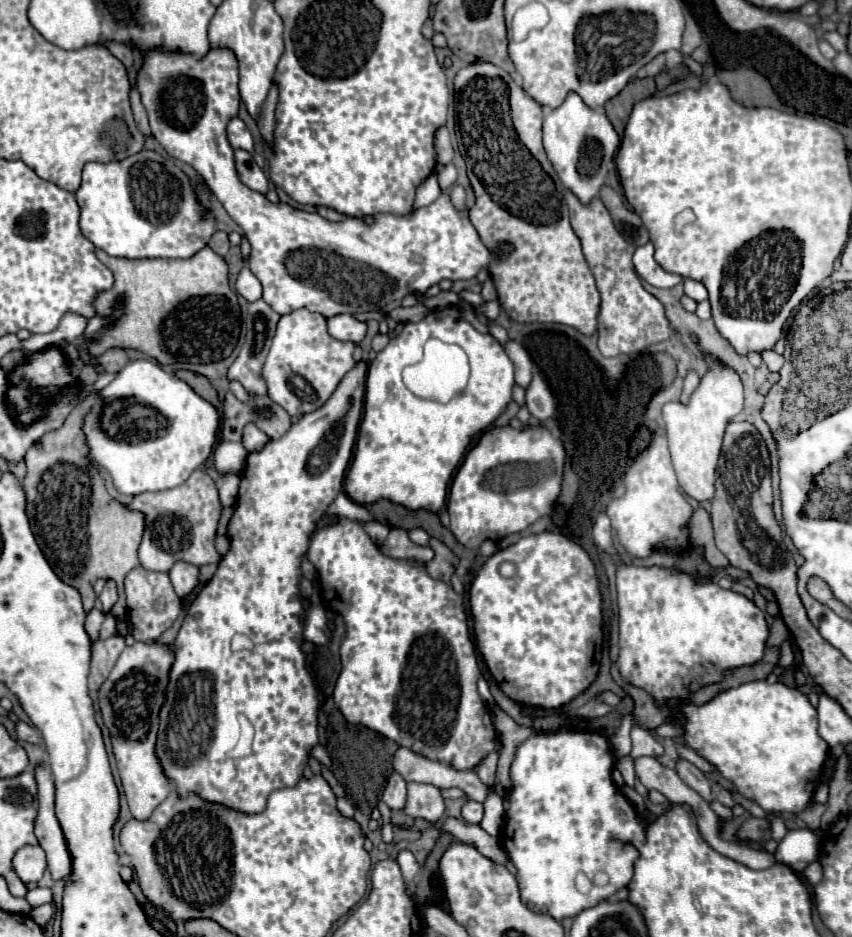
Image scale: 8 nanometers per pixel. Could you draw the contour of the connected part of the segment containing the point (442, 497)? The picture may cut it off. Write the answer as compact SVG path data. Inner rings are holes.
M448 306L430 310L416 324L406 322L402 334L368 364L366 382L364 418L354 460L344 482L346 494L358 504L372 504L384 498L410 510L438 512L446 502L448 482L472 438L490 428L512 400L514 366L496 338L480 334L468 320L464 320L456 306ZM430 336L462 346L470 358L472 372L468 386L448 404L420 400L402 388L402 368L414 364L414 356L422 352L422 344L426 344Z

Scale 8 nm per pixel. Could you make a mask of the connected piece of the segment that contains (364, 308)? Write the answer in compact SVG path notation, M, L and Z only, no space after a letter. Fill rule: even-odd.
M210 50L202 60L180 52L150 52L144 58L144 66L138 70L136 78L138 90L142 94L142 104L150 118L152 136L164 146L164 150L186 164L190 164L210 186L214 196L222 202L232 220L244 230L252 246L248 260L250 270L260 280L264 288L264 302L278 314L288 314L298 308L318 312L326 318L336 314L358 314L384 310L390 302L404 298L410 292L426 292L432 284L440 280L468 280L474 278L480 268L488 268L490 260L496 258L494 252L486 250L480 242L474 226L468 220L468 210L458 212L448 194L440 194L432 204L418 208L408 216L378 214L374 224L364 224L360 218L346 218L342 222L330 222L320 214L310 214L292 208L290 204L272 204L264 194L246 188L234 168L234 150L226 138L226 124L238 114L240 94L238 94L238 68L236 58L230 50Z

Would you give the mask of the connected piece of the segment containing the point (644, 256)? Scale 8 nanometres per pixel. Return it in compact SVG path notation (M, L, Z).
M648 242L646 246L636 248L634 252L634 268L638 272L638 276L656 286L656 288L672 288L676 284L682 282L682 276L678 274L670 274L666 272L656 260L654 260L654 246Z

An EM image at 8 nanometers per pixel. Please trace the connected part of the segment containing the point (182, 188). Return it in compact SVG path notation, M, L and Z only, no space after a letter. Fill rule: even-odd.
M142 150L134 156L128 156L120 162L108 162L108 164L100 164L100 162L88 162L82 170L82 184L80 188L76 190L76 202L80 206L80 230L82 234L96 246L96 248L102 248L106 250L106 254L110 256L118 256L118 258L190 258L194 256L200 248L204 248L214 232L214 220L212 218L206 218L206 220L200 220L202 216L202 206L198 204L196 196L194 196L194 188L192 188L192 180L170 160L170 158L164 158L160 156L158 152L152 152L152 150Z

